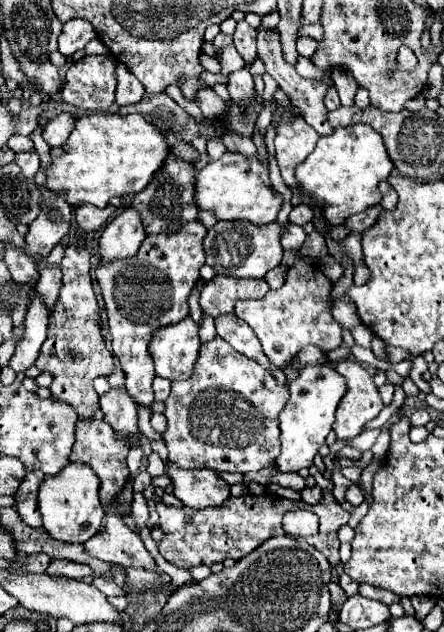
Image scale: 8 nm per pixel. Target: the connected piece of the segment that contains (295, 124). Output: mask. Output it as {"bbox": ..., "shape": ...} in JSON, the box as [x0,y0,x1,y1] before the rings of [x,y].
{"bbox":[274,90,320,190],"shape":[[[282,90],[274,92],[274,100],[284,106],[282,118],[278,122],[278,134],[274,140],[276,160],[286,186],[300,190],[300,182],[296,182],[294,168],[306,160],[306,156],[314,150],[320,136],[316,130],[304,122],[301,115],[290,118],[288,114],[290,102]]]}

